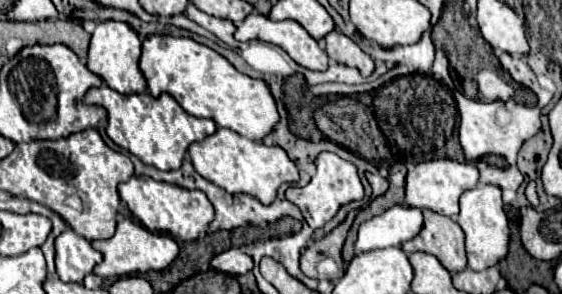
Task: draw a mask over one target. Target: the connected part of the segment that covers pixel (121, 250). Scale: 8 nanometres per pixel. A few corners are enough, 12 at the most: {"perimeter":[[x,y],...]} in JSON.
{"perimeter":[[124,218],[92,246],[102,278],[164,270],[178,256],[172,236]]}

